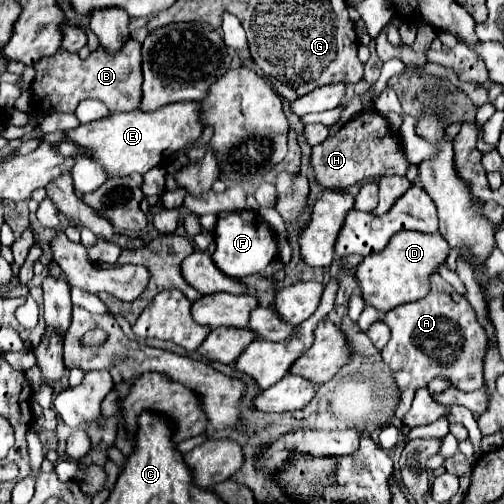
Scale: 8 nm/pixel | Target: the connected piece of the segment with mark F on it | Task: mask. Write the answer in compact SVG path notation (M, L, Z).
M254 211L220 213L214 239L216 251L212 253L212 261L224 275L232 279L242 279L252 273L264 271L276 257L276 237L272 235L270 227L262 221L262 217Z

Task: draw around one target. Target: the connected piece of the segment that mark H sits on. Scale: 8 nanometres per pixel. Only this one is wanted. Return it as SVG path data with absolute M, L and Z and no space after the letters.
M366 111L348 121L334 137L328 137L320 147L312 147L310 163L318 187L344 191L364 179L382 175L406 175L406 157L398 137L390 131L388 123L376 111Z

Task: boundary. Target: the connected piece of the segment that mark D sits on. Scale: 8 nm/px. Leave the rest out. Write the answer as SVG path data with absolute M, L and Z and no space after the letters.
M398 231L388 241L388 247L364 257L362 263L356 267L356 279L360 283L364 303L386 313L402 303L410 303L426 297L430 291L428 279L446 261L448 251L450 245L440 233Z

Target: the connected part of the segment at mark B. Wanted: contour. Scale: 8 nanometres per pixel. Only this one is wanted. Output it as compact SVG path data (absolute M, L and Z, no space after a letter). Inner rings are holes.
M130 39L126 47L122 47L120 55L104 55L104 51L94 51L86 61L82 61L76 53L68 53L64 49L56 51L56 55L42 59L34 65L36 77L32 81L32 97L40 91L40 101L48 101L52 111L74 113L78 103L92 97L102 99L110 113L124 113L138 109L142 97L142 69L140 69L140 43Z

